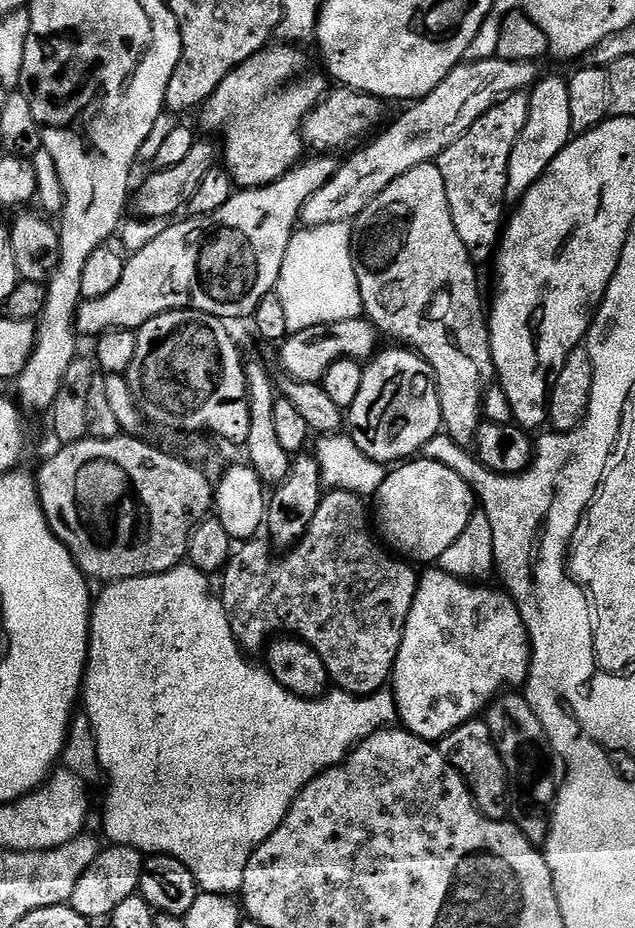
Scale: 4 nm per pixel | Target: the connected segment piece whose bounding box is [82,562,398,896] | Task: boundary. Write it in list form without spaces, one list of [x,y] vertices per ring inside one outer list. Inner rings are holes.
[[[181,562],[168,572],[159,572],[153,576],[139,576],[125,580],[113,580],[100,597],[95,597],[90,608],[88,625],[88,656],[82,679],[82,708],[88,711],[87,723],[96,739],[96,754],[100,771],[108,775],[108,797],[104,800],[104,836],[109,845],[121,848],[135,848],[141,854],[159,854],[178,858],[190,874],[194,874],[200,892],[214,894],[239,893],[242,886],[242,874],[246,862],[250,862],[250,854],[286,818],[290,806],[298,798],[298,794],[316,776],[327,768],[333,768],[348,757],[348,753],[361,744],[366,737],[382,728],[393,727],[397,723],[396,697],[391,691],[381,690],[369,696],[355,696],[350,692],[339,690],[325,691],[323,696],[309,698],[295,696],[286,690],[272,677],[272,673],[263,667],[255,668],[249,657],[242,651],[239,642],[230,630],[230,622],[226,618],[226,610],[222,606],[219,595],[205,573]]]

